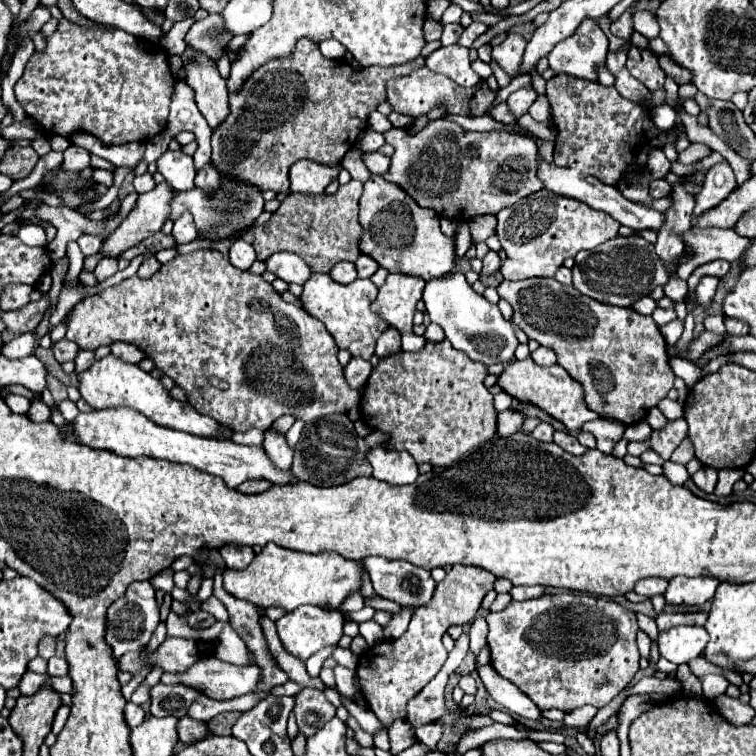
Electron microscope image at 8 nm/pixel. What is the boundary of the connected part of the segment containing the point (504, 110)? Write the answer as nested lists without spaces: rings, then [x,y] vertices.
[[[501,103],[501,105],[493,107],[493,109],[489,111],[489,115],[491,115],[491,117],[495,117],[497,121],[501,121],[501,123],[515,123],[515,121],[517,121],[517,119],[515,119],[515,115],[511,113],[511,109],[509,109],[509,105],[507,105],[507,103]]]

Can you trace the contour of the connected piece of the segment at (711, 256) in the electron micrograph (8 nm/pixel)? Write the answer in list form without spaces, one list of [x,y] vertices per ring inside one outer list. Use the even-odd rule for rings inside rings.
[[[691,225],[691,233],[683,237],[683,243],[685,251],[691,253],[691,257],[679,265],[677,277],[687,280],[697,267],[715,259],[725,259],[733,263],[735,259],[739,259],[745,247],[749,247],[751,241],[739,237],[733,229],[699,229]]]

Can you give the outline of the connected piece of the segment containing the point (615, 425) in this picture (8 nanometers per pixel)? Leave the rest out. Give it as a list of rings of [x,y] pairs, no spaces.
[[[595,419],[587,423],[587,431],[591,431],[597,439],[597,449],[601,453],[611,455],[615,443],[623,437],[625,433],[625,425],[621,425],[619,421],[611,421],[611,419]]]

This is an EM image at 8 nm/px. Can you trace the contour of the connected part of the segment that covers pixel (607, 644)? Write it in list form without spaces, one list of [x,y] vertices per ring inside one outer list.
[[[543,593],[537,599],[511,601],[503,611],[487,615],[489,651],[493,669],[517,685],[539,709],[561,709],[565,713],[593,705],[605,707],[615,699],[639,671],[639,651],[635,643],[635,613],[607,597],[583,597],[573,593]]]

